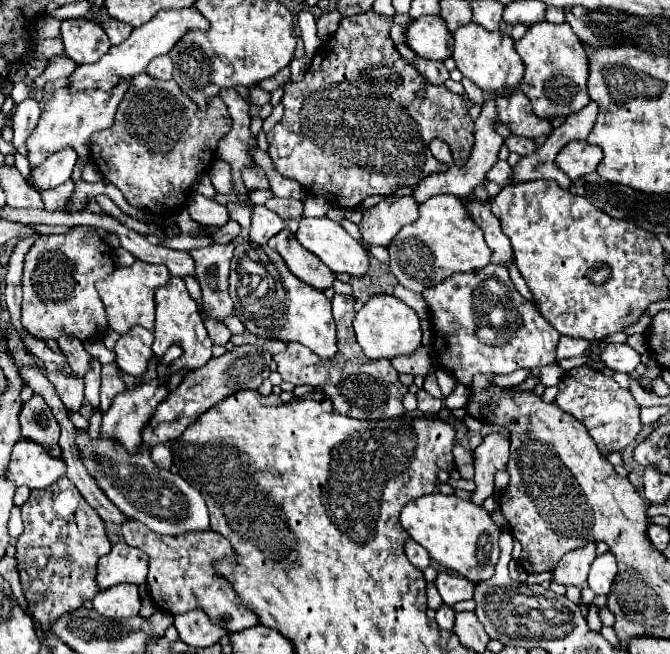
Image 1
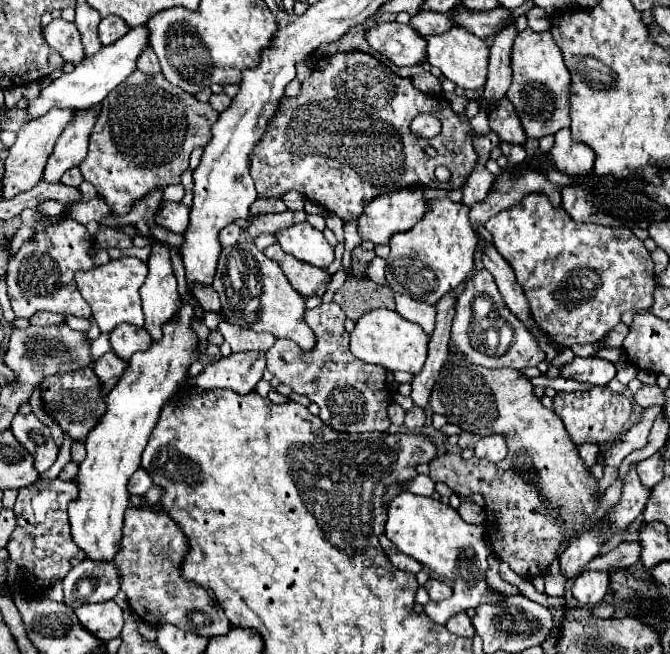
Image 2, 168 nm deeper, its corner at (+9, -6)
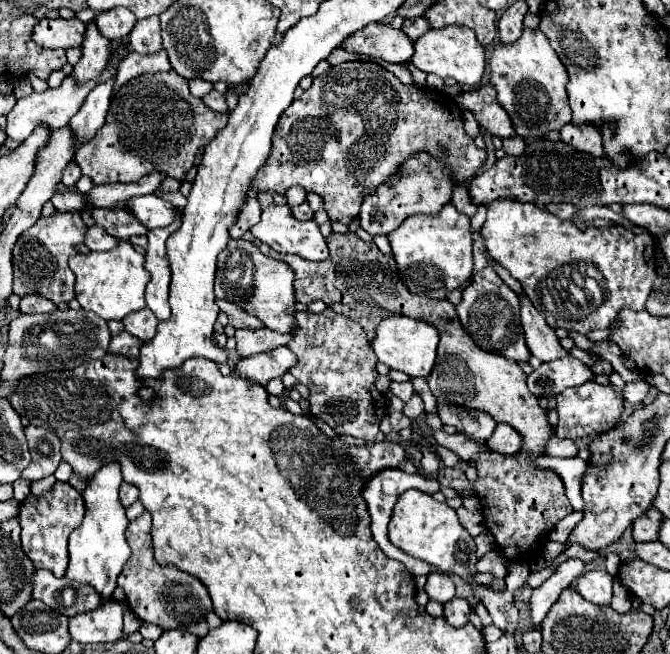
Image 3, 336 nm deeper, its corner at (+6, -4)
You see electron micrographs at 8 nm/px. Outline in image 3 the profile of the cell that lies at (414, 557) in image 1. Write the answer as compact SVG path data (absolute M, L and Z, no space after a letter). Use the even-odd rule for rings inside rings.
M382 469L382 473L376 473L376 475L374 475L374 477L366 483L366 489L362 489L362 497L364 497L364 501L366 501L368 509L370 509L374 541L380 545L380 549L382 549L388 557L392 557L392 559L396 559L396 561L404 563L404 565L406 565L406 569L408 569L414 577L418 577L418 575L428 575L428 573L430 573L430 565L428 565L426 561L420 561L420 559L416 559L416 557L410 557L410 555L402 553L398 547L394 547L394 545L388 541L388 521L390 521L390 515L392 515L394 503L396 503L396 499L400 497L400 493L408 491L410 487L420 489L420 491L430 493L430 495L432 495L432 493L436 493L436 491L440 489L440 485L438 485L438 481L436 481L436 479L426 479L426 477L418 475L418 473L416 473L416 475L408 475L408 473L400 471L400 469Z

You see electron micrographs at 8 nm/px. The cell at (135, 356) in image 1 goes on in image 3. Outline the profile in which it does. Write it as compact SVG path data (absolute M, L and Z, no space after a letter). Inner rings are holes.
M142 309L138 313L130 313L130 317L124 317L124 327L128 333L132 333L134 337L142 339L144 343L148 343L154 335L156 335L156 325L158 319L154 317L154 313L150 313L150 309Z

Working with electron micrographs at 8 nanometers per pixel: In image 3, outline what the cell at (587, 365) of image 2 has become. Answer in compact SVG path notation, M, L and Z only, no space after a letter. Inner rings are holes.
M566 355L556 361L542 363L538 369L534 369L528 375L528 389L538 399L554 397L568 387L576 387L590 381L592 377L594 373L582 361Z

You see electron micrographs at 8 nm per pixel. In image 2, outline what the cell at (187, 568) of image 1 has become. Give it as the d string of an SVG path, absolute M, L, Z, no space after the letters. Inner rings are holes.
M129 507L125 511L119 553L115 555L115 563L121 573L121 589L125 591L131 609L153 627L173 623L203 637L225 635L231 629L231 623L217 599L211 597L207 589L183 579L181 575L181 561L185 559L187 549L187 537L171 517L159 509Z

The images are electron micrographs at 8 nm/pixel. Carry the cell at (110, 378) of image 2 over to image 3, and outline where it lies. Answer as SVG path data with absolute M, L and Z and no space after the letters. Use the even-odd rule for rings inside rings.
M120 331L112 337L110 341L110 353L118 353L118 355L126 355L126 357L138 357L140 347L144 345L144 341L138 341L134 337L130 337L130 333Z

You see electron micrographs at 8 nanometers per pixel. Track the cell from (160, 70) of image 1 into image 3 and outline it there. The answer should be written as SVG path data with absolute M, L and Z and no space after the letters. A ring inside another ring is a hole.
M146 17L146 21L136 21L134 29L130 31L130 47L136 53L156 53L162 49L160 37L160 21L158 17Z

